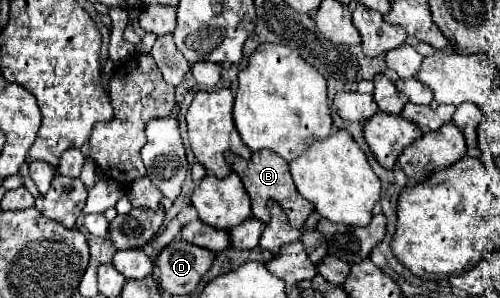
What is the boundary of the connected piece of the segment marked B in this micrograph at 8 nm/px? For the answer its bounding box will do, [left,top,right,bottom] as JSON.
[225,150,313,228]

